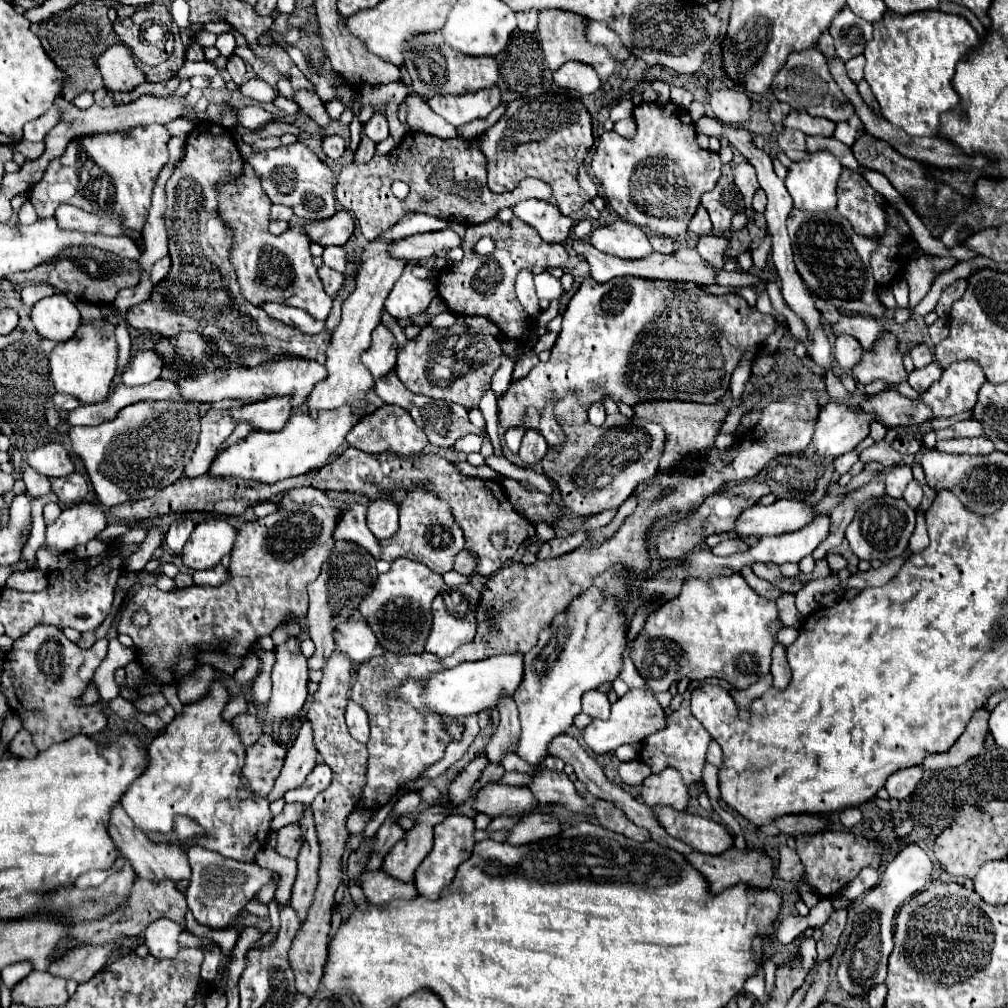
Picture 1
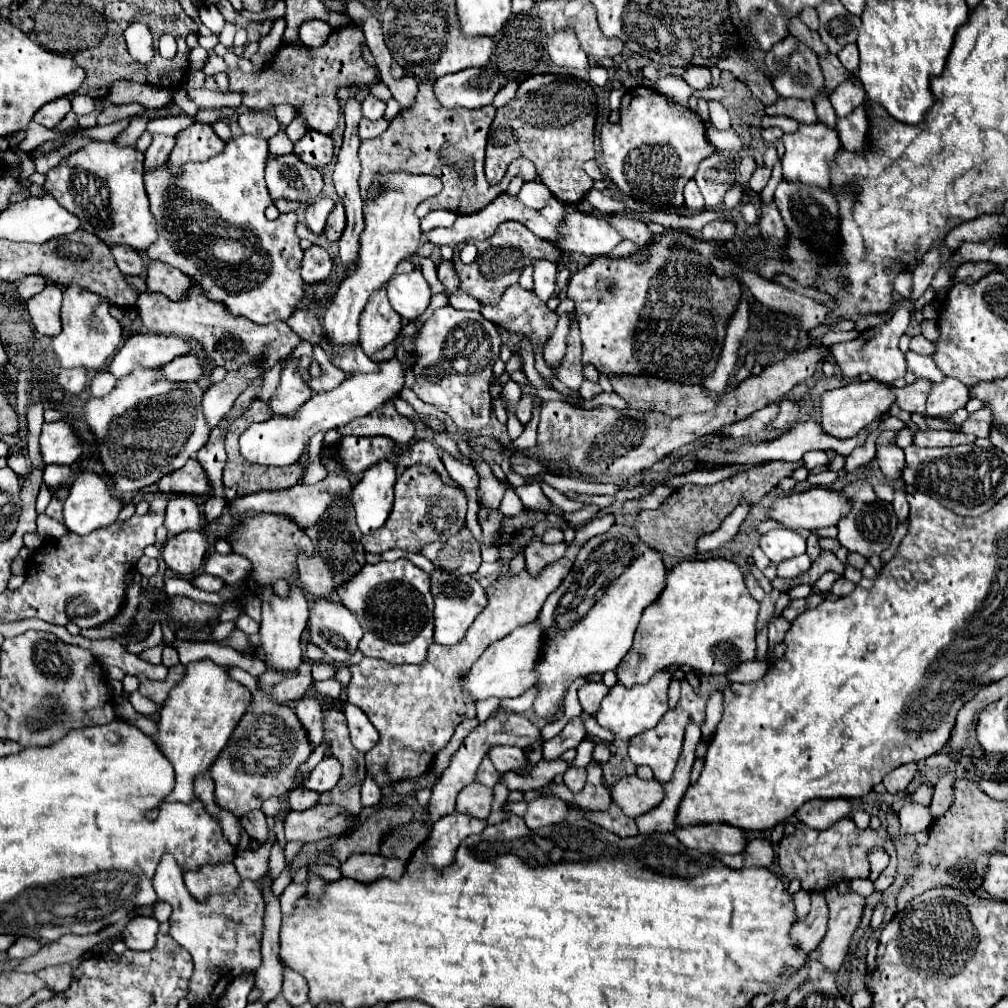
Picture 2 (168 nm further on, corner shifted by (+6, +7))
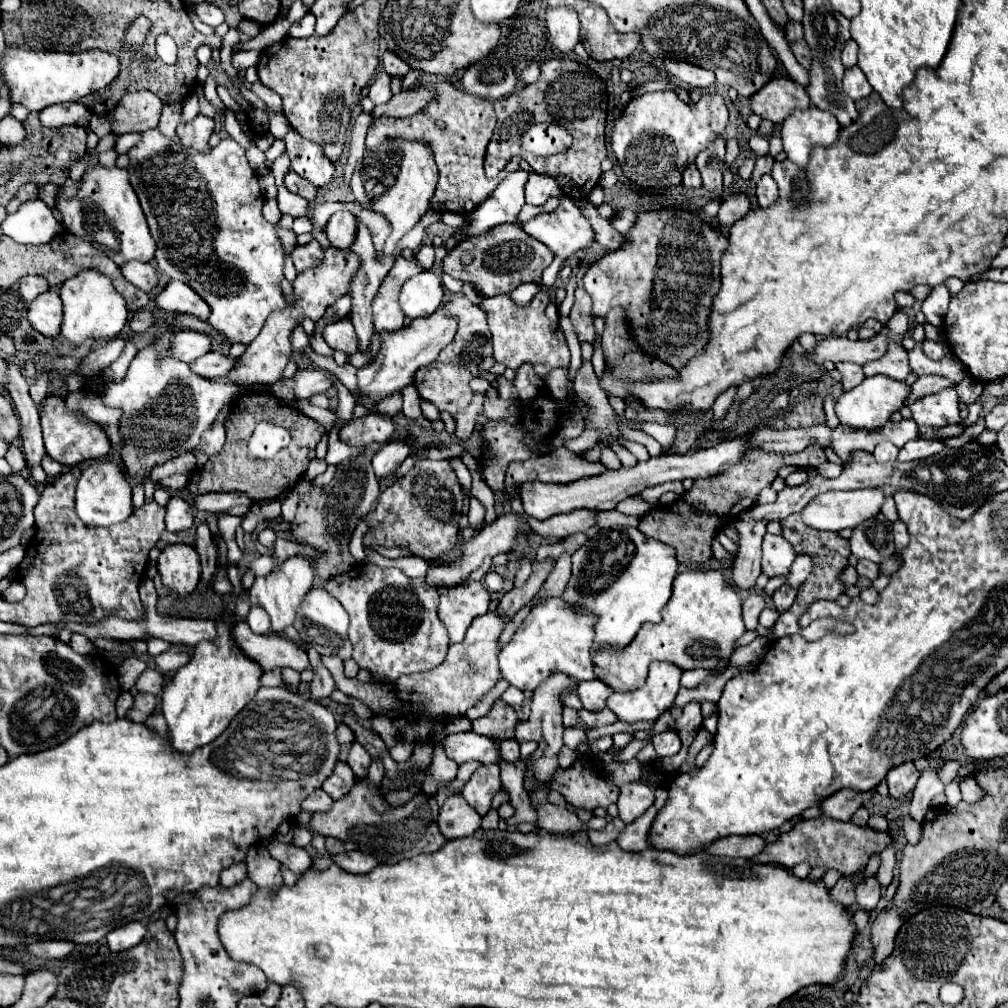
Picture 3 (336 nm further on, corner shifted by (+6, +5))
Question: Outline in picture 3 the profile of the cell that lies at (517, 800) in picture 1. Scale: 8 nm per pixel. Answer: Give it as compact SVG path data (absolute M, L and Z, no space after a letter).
M454 794L444 802L436 820L438 830L446 840L472 836L480 828L480 822L482 818L476 816L468 804L464 804L464 798L460 794Z

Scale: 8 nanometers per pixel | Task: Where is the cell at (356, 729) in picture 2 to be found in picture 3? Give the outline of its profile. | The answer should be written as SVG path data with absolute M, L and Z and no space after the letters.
M354 742L352 748L350 748L350 754L348 754L348 764L350 764L352 772L358 776L358 780L362 780L362 778L368 776L370 762L372 762L370 754L358 742Z

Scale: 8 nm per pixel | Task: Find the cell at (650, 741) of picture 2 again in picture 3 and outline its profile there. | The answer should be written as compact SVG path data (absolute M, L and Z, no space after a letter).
M668 730L668 732L662 732L662 734L654 734L652 736L652 746L656 750L656 754L660 758L664 756L674 756L678 750L680 750L680 738L674 730Z

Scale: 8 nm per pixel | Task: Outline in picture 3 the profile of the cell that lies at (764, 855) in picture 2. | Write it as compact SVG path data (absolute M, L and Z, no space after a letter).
M814 818L814 820L802 820L796 822L794 828L786 834L780 834L780 838L770 844L768 848L760 854L762 864L772 864L792 868L798 862L808 862L810 866L826 866L826 868L836 868L840 874L852 876L860 866L866 866L870 856L874 852L882 852L890 842L890 836L886 832L876 832L868 826L856 826L852 822L840 822L834 818Z

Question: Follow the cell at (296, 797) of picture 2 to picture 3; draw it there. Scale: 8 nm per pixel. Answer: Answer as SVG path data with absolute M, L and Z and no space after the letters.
M316 790L302 802L302 808L308 812L328 812L332 808L332 804L334 804L334 800L324 790Z

